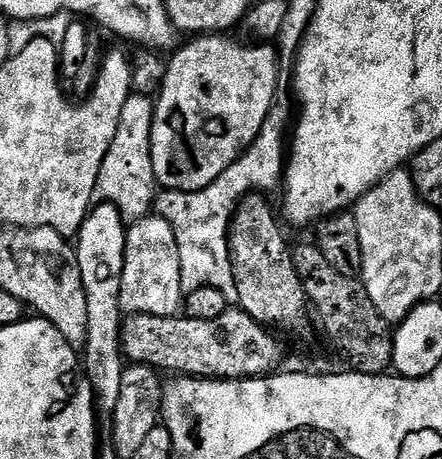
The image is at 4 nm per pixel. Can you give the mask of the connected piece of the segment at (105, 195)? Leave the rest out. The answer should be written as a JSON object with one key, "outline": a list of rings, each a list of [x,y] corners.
{"outline":[[[133,93],[126,103],[122,105],[121,123],[118,124],[117,133],[113,143],[101,163],[101,171],[97,175],[94,200],[106,203],[114,207],[121,215],[123,224],[130,227],[137,224],[141,218],[152,212],[157,196],[157,182],[153,171],[153,159],[151,158],[152,119],[154,117],[154,102],[150,96]]]}

